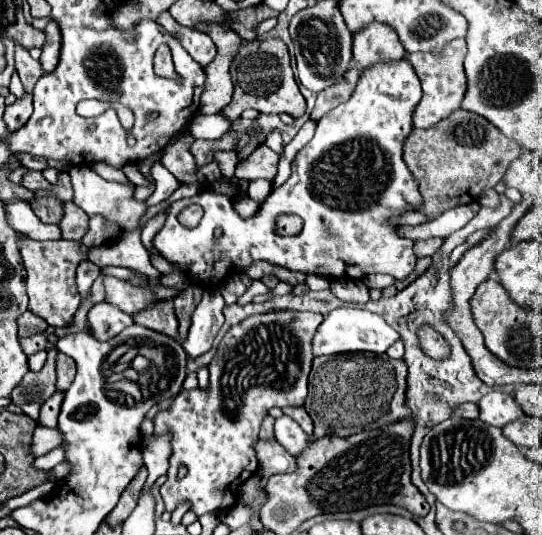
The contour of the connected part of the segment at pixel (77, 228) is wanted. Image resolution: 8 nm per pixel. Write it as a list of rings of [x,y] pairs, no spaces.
[[[64,201],[62,211],[64,211],[64,219],[60,221],[62,237],[80,241],[88,233],[88,215],[72,201]]]

